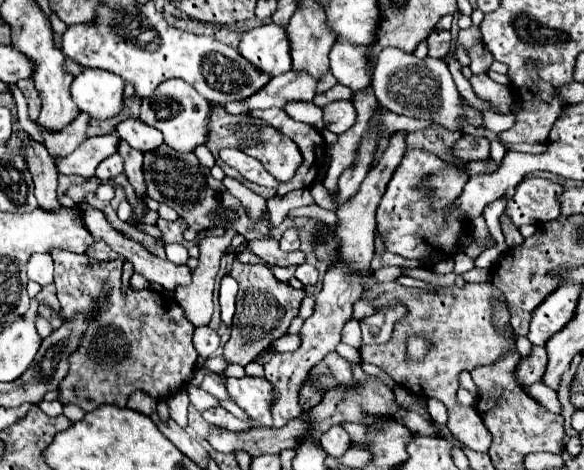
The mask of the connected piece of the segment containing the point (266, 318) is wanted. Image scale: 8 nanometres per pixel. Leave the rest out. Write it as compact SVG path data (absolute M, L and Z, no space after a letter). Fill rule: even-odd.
M237 257L231 265L231 275L239 283L239 295L237 295L237 311L233 317L231 327L231 339L223 347L223 357L231 363L247 365L251 363L263 349L269 347L273 339L279 339L285 335L291 321L297 317L299 303L305 297L303 289L293 289L287 283L279 283L265 263L241 263Z

